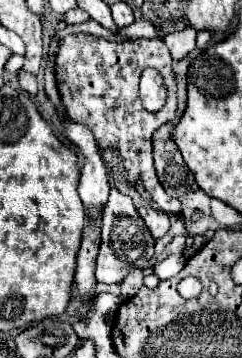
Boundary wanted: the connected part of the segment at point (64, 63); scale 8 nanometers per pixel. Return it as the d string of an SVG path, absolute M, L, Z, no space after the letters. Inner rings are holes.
M69 34L61 40L61 50L57 54L57 88L61 100L67 108L69 118L75 122L87 124L95 134L97 146L117 148L121 152L127 178L135 184L137 176L143 176L145 190L157 202L157 206L165 212L181 212L181 202L171 198L161 182L157 180L151 156L151 136L153 132L169 122L177 110L177 88L171 72L171 54L163 40L133 40L115 44L93 34ZM145 68L155 68L163 78L167 78L169 98L159 112L147 112L139 100L139 76Z

